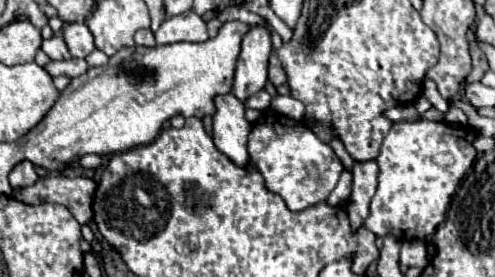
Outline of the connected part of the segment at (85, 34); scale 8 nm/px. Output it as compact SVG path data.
M65 24L63 38L69 46L69 52L73 58L85 58L95 50L93 34L85 24Z

